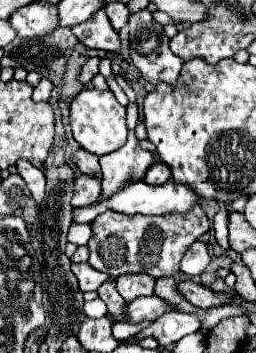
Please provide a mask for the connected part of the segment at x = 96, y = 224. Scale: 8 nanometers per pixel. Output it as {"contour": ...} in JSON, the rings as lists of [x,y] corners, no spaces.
{"contour":[[[194,207],[188,213],[172,215],[118,215],[108,211],[98,215],[92,223],[92,237],[88,241],[88,263],[102,273],[120,277],[126,273],[148,273],[154,279],[172,277],[180,269],[180,259],[186,249],[210,229],[210,221],[202,207]]]}

